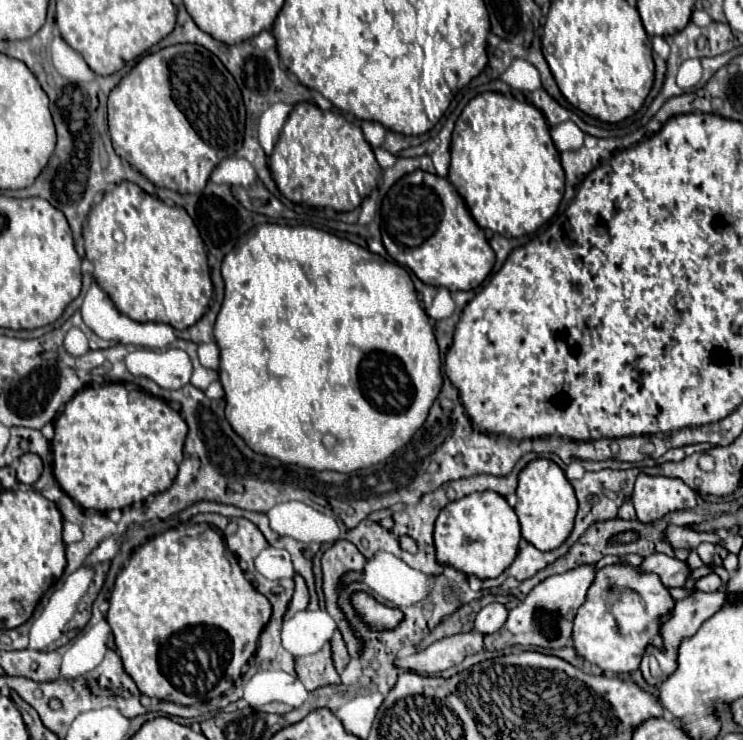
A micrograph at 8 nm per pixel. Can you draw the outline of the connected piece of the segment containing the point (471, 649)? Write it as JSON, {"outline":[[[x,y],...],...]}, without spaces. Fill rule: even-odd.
{"outline":[[[461,632],[455,636],[441,638],[433,642],[427,650],[415,652],[407,658],[399,658],[399,666],[405,670],[413,670],[417,674],[437,674],[447,668],[461,664],[467,656],[481,652],[485,634],[479,632]]]}

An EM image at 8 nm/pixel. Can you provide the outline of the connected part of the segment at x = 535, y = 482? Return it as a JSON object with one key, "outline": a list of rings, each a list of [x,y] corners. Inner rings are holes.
{"outline":[[[533,460],[519,474],[517,486],[517,506],[515,512],[521,524],[521,536],[541,552],[551,552],[559,548],[573,530],[573,520],[577,514],[577,498],[573,486],[565,478],[565,472],[551,460]]]}

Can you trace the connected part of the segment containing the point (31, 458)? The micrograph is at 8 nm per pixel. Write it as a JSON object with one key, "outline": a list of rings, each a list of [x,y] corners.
{"outline":[[[23,454],[17,462],[17,480],[21,484],[27,484],[27,486],[33,486],[37,482],[37,478],[41,476],[43,472],[43,462],[37,454]]]}

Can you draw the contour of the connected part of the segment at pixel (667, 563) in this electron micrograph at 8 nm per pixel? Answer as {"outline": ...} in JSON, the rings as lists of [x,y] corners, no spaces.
{"outline":[[[665,554],[645,556],[645,560],[641,562],[641,566],[637,566],[637,570],[657,574],[665,588],[685,586],[685,580],[689,576],[689,570],[687,570],[685,562],[681,562],[677,558],[671,558],[671,556],[665,556]]]}

